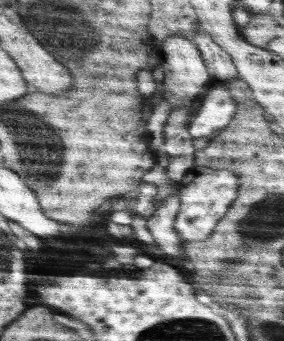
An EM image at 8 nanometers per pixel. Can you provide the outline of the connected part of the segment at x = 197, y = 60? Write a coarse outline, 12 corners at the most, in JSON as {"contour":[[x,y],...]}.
{"contour":[[183,35],[158,49],[170,110],[189,108],[214,80]]}

